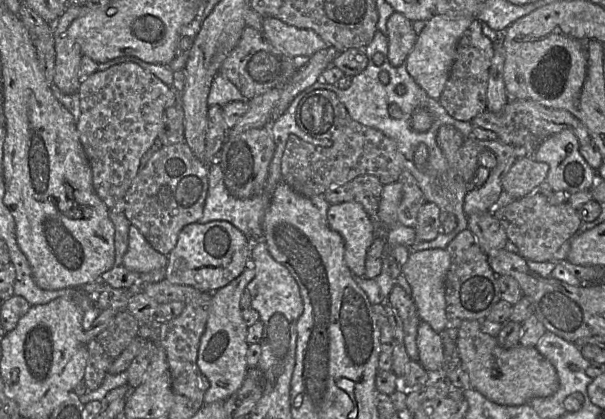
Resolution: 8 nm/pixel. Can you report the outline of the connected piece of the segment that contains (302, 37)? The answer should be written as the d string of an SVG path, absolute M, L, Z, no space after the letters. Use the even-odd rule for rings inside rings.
M264 17L262 30L272 46L299 60L308 59L328 46L314 31L296 28L276 17Z

